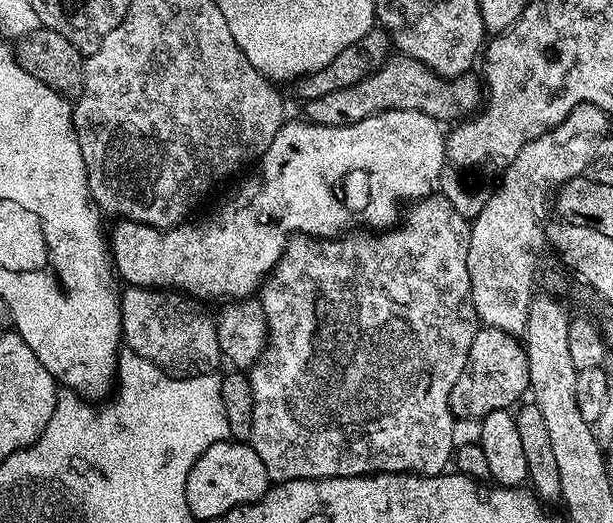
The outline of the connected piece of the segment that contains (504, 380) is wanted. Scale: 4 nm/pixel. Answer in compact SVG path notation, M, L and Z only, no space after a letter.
M483 326L475 331L469 356L453 392L449 396L451 413L456 418L483 419L489 412L514 407L522 394L529 390L529 360L527 347L514 334L506 334L492 326Z

